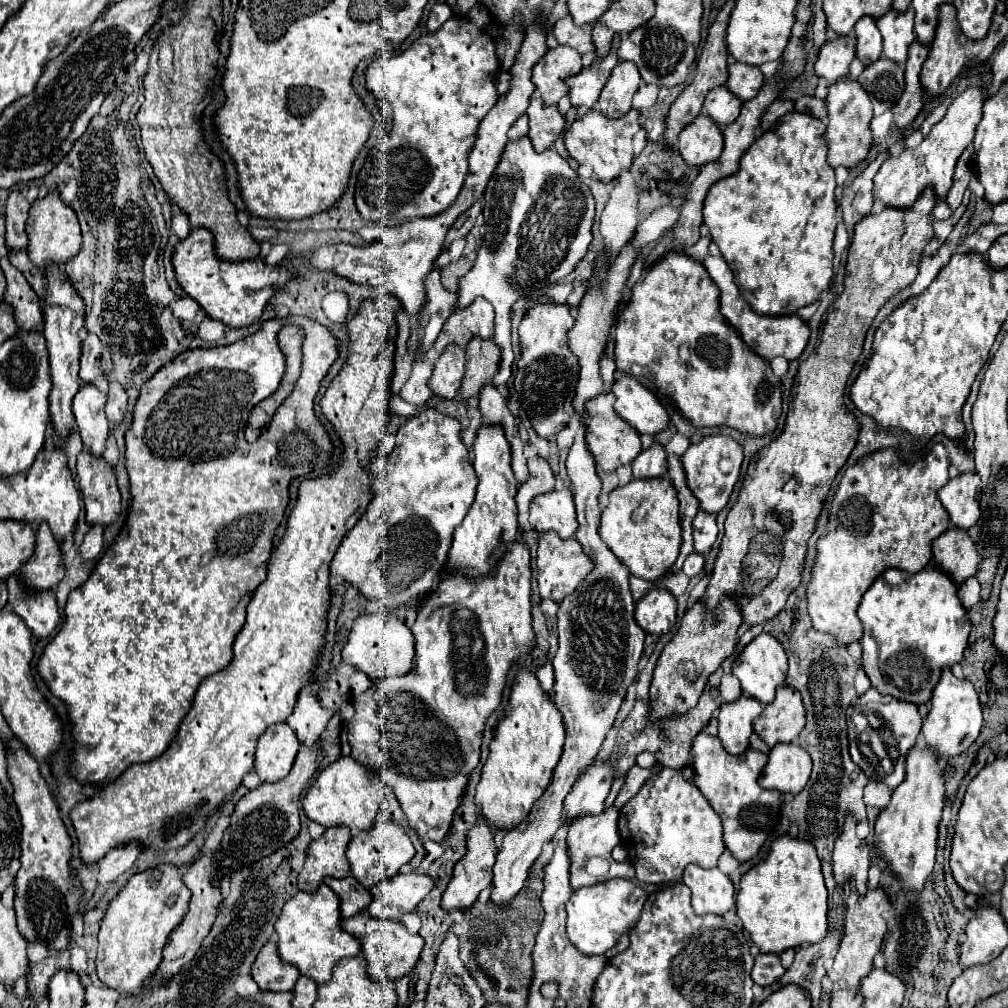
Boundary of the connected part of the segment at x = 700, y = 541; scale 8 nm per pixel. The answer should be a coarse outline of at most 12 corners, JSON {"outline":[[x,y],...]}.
{"outline":[[698,511],[694,549],[706,555],[718,537],[716,515]]}

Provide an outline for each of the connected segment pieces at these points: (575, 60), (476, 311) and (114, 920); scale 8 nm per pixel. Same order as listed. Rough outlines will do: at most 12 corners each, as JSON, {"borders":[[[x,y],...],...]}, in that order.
{"borders":[[[570,47],[548,49],[532,71],[546,105],[568,95],[566,77],[582,69]],[[478,297],[448,317],[434,349],[466,349],[494,335],[494,309]],[[176,865],[128,879],[98,931],[98,979],[134,995],[190,891]]]}

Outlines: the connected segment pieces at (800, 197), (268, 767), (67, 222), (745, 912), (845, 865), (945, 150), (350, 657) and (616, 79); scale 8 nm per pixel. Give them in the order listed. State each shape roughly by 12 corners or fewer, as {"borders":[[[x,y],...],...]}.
{"borders":[[[792,111],[716,181],[704,223],[760,315],[834,277],[836,175]],[[270,725],[258,741],[254,771],[262,781],[292,769],[298,735]],[[56,191],[30,207],[28,257],[42,273],[82,245],[72,207]],[[778,837],[742,875],[736,907],[754,945],[752,981],[828,935],[816,849]],[[852,813],[836,839],[832,865],[838,885],[854,881],[864,895],[870,847],[858,839]],[[984,85],[958,95],[914,149],[888,157],[874,197],[910,207],[926,185],[938,201],[972,143]],[[392,613],[354,621],[342,661],[372,681],[412,669],[414,635]],[[620,61],[596,103],[606,117],[622,117],[642,77],[630,61]]]}

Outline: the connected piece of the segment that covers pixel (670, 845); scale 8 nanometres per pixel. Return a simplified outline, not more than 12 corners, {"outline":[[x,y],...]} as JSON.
{"outline":[[662,767],[620,809],[642,883],[716,867],[722,821]]}

